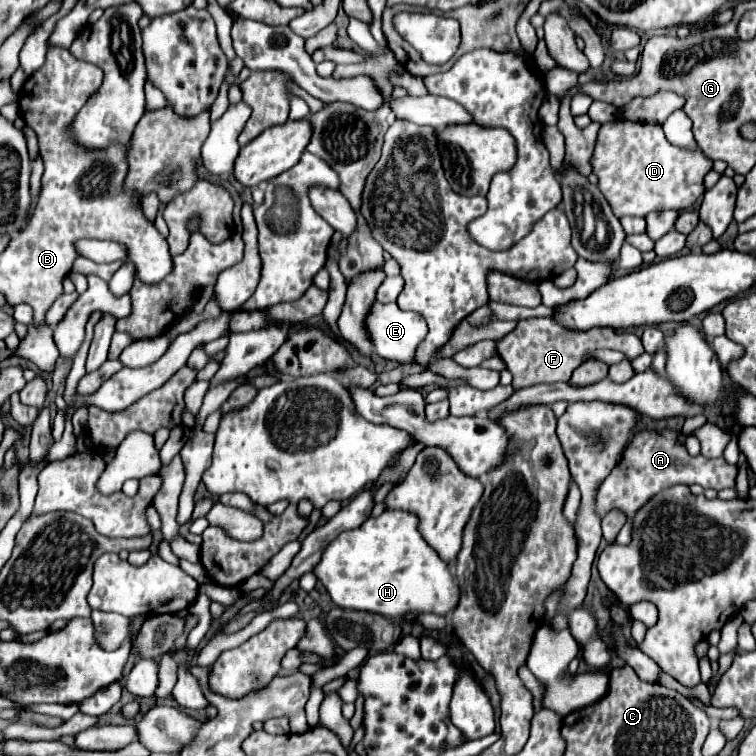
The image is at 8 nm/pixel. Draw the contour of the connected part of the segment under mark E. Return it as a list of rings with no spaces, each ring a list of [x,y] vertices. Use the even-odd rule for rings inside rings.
[[[374,301],[374,305],[370,307],[364,327],[374,345],[374,353],[378,353],[384,359],[398,361],[398,363],[412,363],[418,343],[428,333],[426,321],[418,313],[402,311],[396,303],[378,303],[378,301]]]

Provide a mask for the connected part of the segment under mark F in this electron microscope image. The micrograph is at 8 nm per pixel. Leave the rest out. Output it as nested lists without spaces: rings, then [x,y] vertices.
[[[552,319],[542,321],[542,341],[498,341],[496,349],[498,349],[498,355],[506,363],[506,369],[514,377],[512,387],[516,391],[536,385],[536,383],[568,381],[572,371],[580,367],[582,361],[588,361],[596,349],[616,349],[632,359],[644,353],[640,337],[636,337],[634,333],[622,333],[610,327],[598,327],[590,331],[568,331]]]

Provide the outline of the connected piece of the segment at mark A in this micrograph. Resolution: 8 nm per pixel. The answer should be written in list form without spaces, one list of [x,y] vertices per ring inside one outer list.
[[[664,429],[664,431],[638,431],[634,433],[634,439],[630,447],[624,451],[624,459],[614,467],[614,471],[602,481],[596,497],[596,511],[600,517],[604,517],[610,509],[622,509],[628,519],[634,517],[634,513],[656,493],[660,493],[666,487],[672,485],[702,485],[704,489],[712,487],[716,491],[726,487],[736,487],[736,475],[738,467],[726,463],[724,459],[706,459],[704,455],[692,457],[688,455],[684,445],[678,445],[676,441],[678,431],[676,429]]]

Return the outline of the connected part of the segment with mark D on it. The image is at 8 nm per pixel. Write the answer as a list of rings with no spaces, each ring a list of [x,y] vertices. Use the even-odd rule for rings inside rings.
[[[614,119],[600,127],[590,165],[592,173],[598,177],[598,187],[602,195],[610,203],[612,213],[620,219],[626,215],[646,217],[652,211],[664,211],[664,209],[676,209],[676,211],[690,209],[694,201],[704,193],[704,175],[712,169],[712,159],[706,159],[706,155],[700,149],[674,147],[664,137],[664,131],[658,123],[636,123],[628,119]]]

